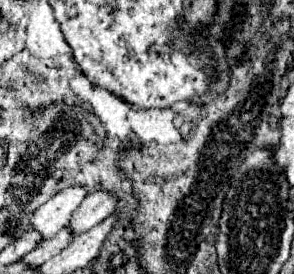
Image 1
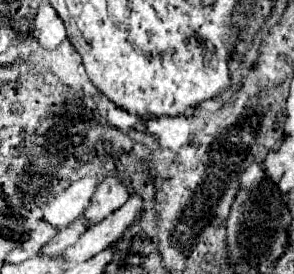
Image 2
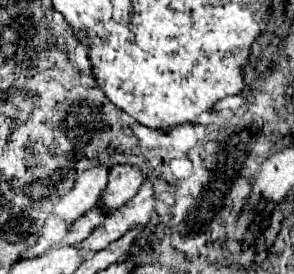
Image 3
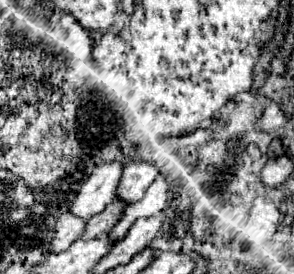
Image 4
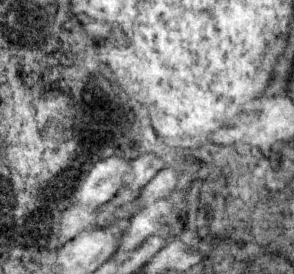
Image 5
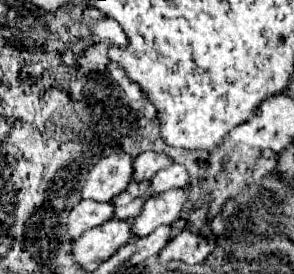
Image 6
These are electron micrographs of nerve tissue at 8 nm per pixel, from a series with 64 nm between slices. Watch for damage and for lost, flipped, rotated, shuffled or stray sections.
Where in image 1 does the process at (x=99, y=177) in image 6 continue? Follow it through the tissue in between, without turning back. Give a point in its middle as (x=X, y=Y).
(x=48, y=219)

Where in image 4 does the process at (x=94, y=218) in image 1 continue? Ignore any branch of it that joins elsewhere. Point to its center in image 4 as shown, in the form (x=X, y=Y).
(x=137, y=178)

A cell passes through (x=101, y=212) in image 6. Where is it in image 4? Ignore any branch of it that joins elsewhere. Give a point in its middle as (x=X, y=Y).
(x=68, y=229)

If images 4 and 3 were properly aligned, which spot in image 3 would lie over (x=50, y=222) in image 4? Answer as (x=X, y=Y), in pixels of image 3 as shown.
(x=47, y=219)

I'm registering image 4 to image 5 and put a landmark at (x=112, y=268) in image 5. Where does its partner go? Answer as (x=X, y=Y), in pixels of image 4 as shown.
(x=115, y=271)

